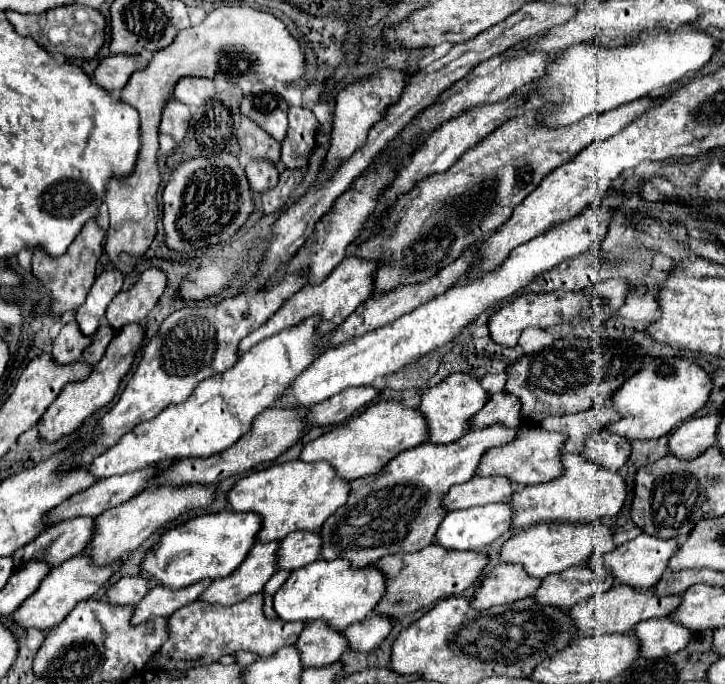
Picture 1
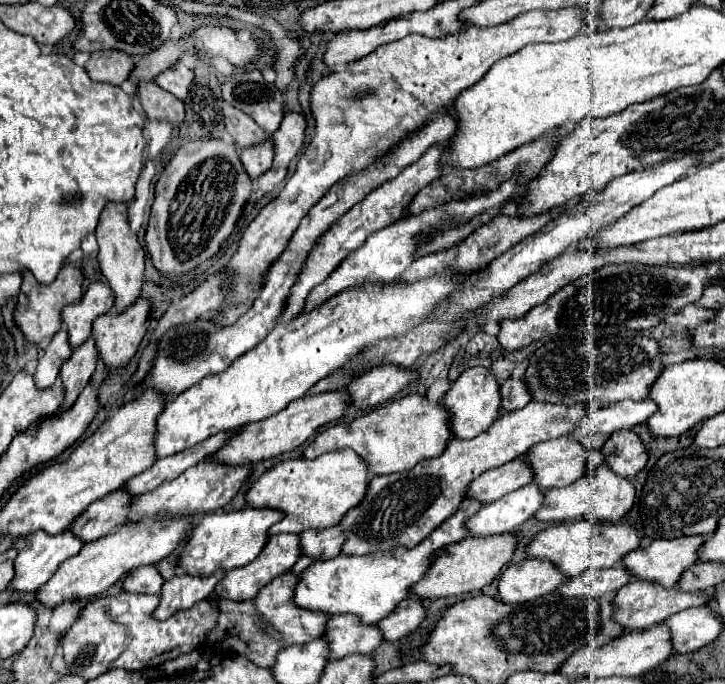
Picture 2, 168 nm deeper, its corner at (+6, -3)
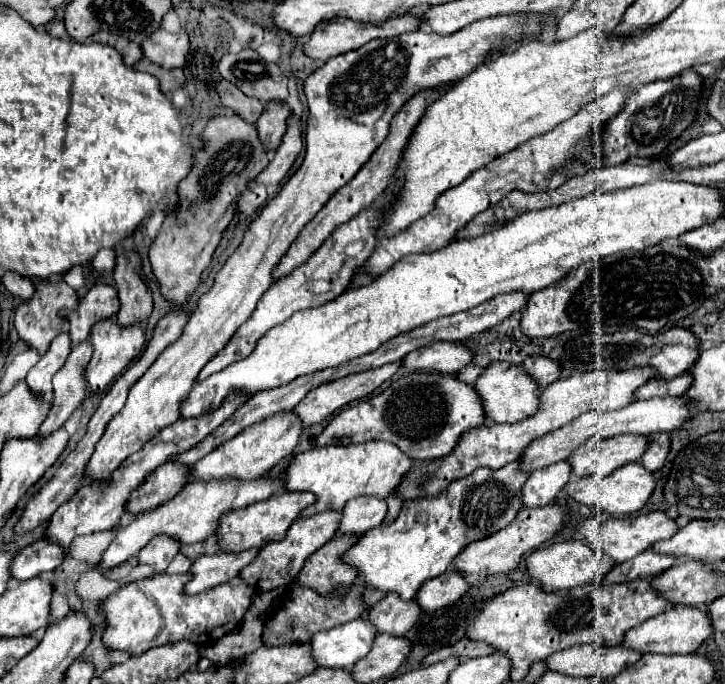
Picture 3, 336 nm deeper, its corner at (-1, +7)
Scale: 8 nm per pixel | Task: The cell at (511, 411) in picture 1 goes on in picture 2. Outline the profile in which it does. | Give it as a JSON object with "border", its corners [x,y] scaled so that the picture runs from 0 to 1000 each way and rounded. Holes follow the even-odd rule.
{"border":[[[701,554],[692,566],[690,566],[690,577],[692,577],[692,601],[712,601],[720,598],[731,589],[731,575],[723,563],[720,554]]]}

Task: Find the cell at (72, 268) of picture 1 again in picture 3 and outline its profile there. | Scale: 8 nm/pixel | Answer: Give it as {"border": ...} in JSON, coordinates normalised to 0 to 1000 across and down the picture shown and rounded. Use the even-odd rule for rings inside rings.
{"border":[[[57,411],[51,417],[48,434],[43,440],[37,440],[34,446],[23,449],[23,455],[21,455],[21,481],[23,481],[26,493],[34,501],[40,501],[46,510],[51,510],[54,519],[59,519],[68,510],[70,499],[87,484],[90,469],[81,463],[81,455],[84,452],[106,452],[106,443],[109,443],[109,437],[106,437],[103,423],[98,423],[90,411],[81,411],[76,417],[70,417],[65,411]]]}

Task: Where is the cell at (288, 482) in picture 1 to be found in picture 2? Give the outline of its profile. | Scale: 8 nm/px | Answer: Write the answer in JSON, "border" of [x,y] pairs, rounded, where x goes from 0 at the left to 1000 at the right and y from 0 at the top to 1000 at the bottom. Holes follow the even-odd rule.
{"border":[[[469,656],[469,659],[461,659],[461,662],[441,665],[439,671],[430,671],[430,674],[417,668],[417,671],[397,671],[397,674],[381,677],[353,706],[348,706],[342,712],[339,735],[350,744],[364,744],[367,741],[367,744],[381,744],[381,747],[392,750],[392,759],[370,773],[372,782],[417,779],[422,773],[450,773],[450,770],[466,768],[469,759],[474,756],[474,750],[486,741],[491,741],[491,735],[499,732],[502,718],[508,715],[508,703],[510,703],[510,692],[508,692],[505,680],[499,677],[499,671],[486,656]]]}

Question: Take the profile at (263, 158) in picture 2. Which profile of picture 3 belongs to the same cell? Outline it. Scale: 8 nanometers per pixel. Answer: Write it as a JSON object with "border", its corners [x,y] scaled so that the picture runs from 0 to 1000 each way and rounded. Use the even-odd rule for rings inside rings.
{"border":[[[371,148],[366,154],[363,168],[354,177],[354,189],[357,189],[357,200],[363,206],[363,212],[371,221],[379,221],[393,197],[393,180],[399,171],[399,156],[390,148]]]}

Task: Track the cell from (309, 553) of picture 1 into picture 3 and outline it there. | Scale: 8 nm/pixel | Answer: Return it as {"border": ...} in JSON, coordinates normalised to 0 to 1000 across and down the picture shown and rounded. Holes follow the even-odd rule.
{"border":[[[490,727],[473,741],[468,779],[503,779],[534,756],[534,735],[523,727]]]}

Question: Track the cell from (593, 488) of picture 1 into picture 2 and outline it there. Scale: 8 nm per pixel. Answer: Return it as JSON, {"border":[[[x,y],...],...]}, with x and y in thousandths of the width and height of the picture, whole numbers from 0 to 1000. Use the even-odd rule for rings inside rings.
{"border":[[[828,680],[819,692],[803,694],[800,703],[772,712],[772,715],[753,715],[750,735],[739,747],[739,759],[745,762],[786,762],[786,759],[808,759],[810,762],[828,762],[837,765],[854,763],[874,735],[874,712],[866,700],[850,694],[836,680]]]}

